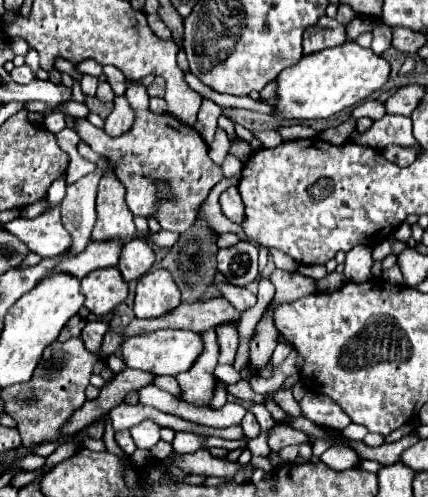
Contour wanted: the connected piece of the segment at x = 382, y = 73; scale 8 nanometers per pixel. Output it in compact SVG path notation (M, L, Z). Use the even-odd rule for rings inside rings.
M344 42L334 48L326 48L314 54L306 54L298 64L286 68L278 76L278 98L276 114L278 118L330 118L332 114L364 102L372 92L380 90L390 76L390 62L372 52L372 48L362 48L358 42Z

